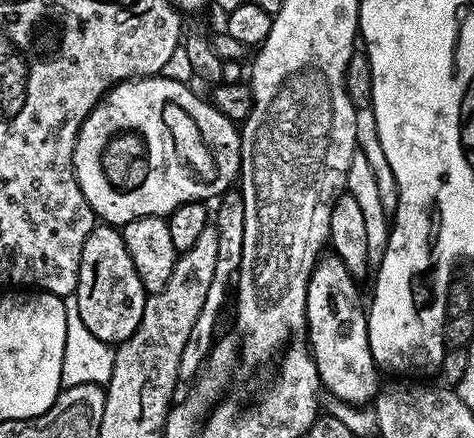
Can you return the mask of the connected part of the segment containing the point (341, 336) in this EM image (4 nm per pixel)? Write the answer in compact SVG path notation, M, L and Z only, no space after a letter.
M335 255L321 256L312 273L308 277L308 294L306 295L306 311L304 320L308 329L307 344L312 350L312 358L320 372L320 384L328 389L337 401L345 401L351 405L367 406L382 388L381 370L376 360L370 355L370 335L368 334L368 314L365 306L360 306L360 289L357 278L346 271L346 263Z

